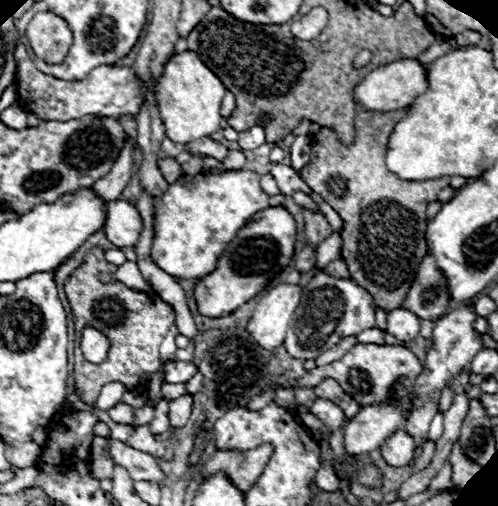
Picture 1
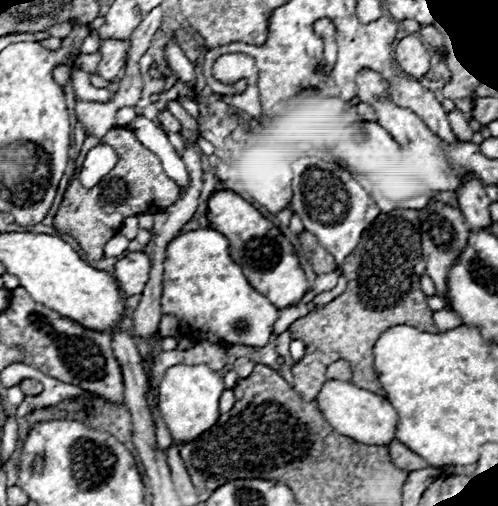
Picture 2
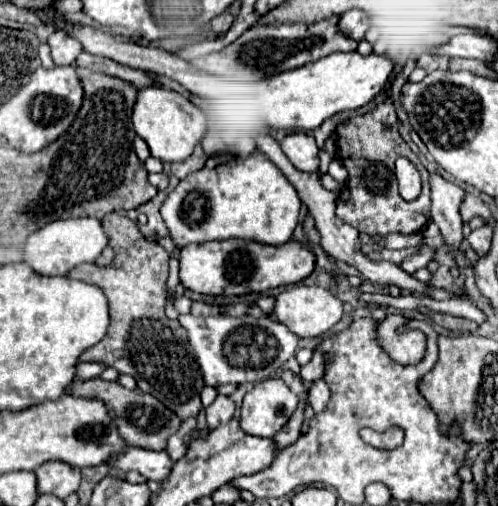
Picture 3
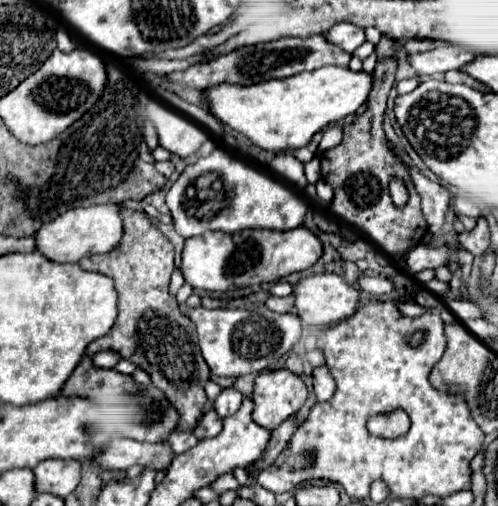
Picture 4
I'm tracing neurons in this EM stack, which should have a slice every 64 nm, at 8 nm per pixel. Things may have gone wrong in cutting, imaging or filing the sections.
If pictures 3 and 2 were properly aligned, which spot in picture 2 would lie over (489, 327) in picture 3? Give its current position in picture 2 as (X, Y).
(171, 14)

